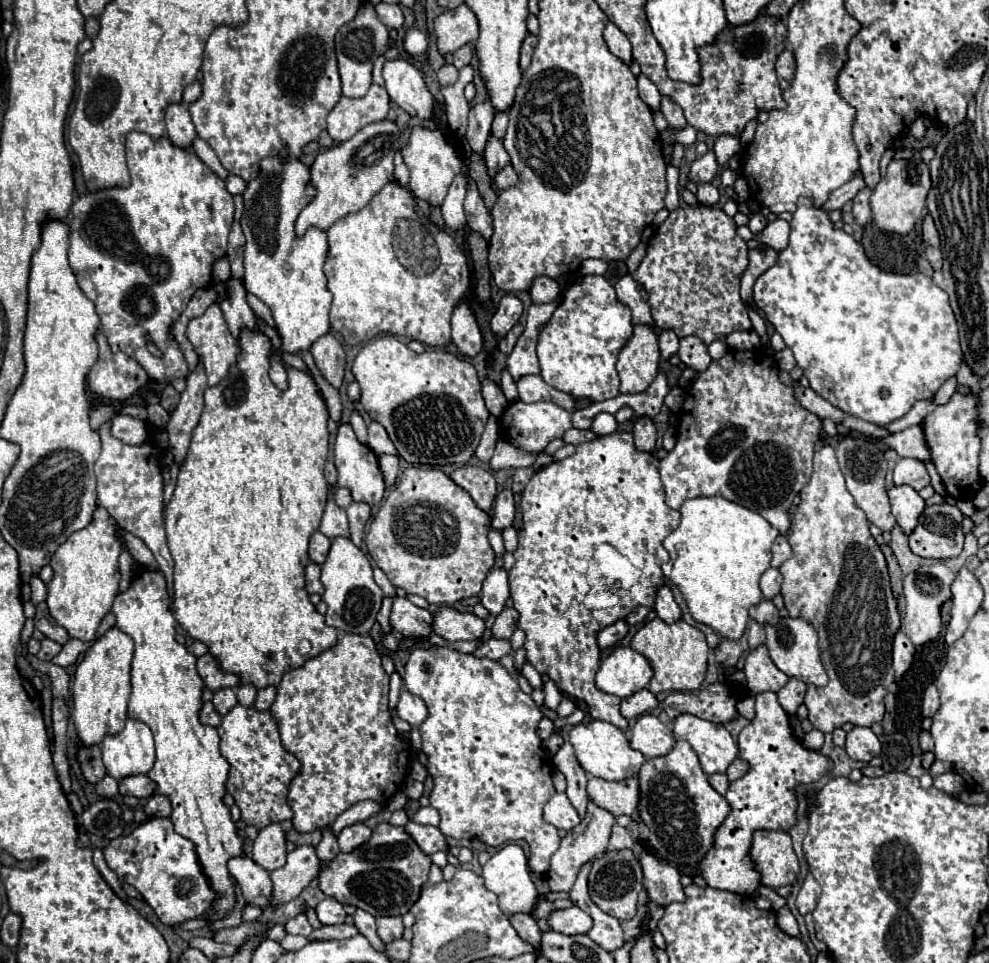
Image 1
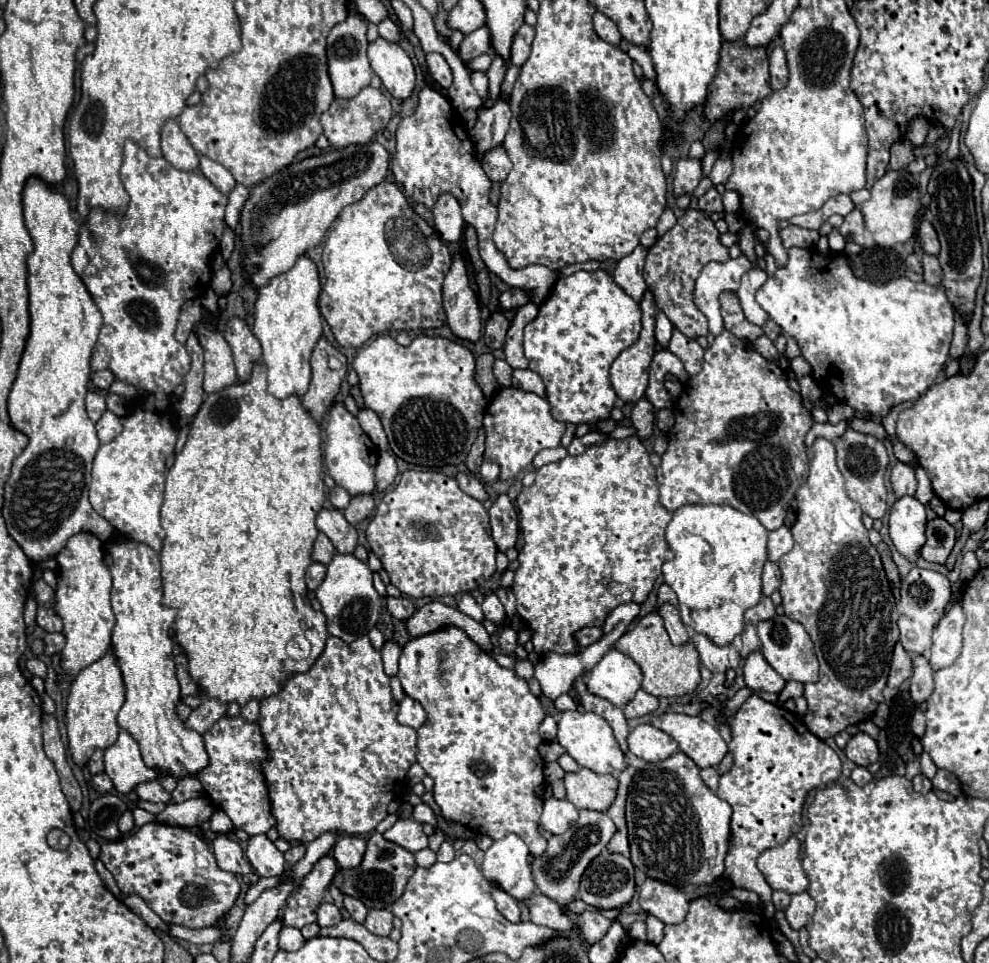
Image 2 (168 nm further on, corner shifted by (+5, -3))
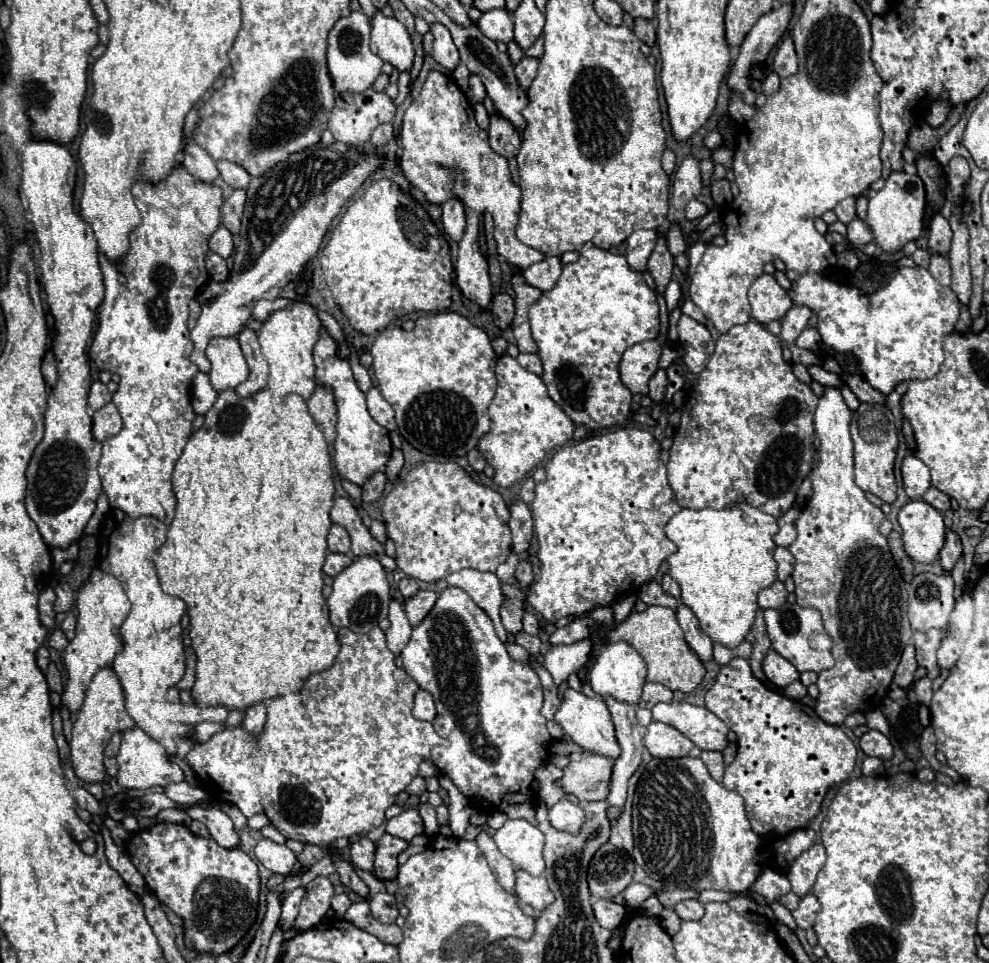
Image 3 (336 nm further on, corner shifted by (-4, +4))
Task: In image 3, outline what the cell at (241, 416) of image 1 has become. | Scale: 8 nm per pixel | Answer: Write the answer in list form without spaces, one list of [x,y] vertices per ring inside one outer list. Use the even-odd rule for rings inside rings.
[[[264,388],[250,398],[238,398],[234,394],[234,390],[220,392],[212,410],[208,410],[208,414],[206,414],[204,426],[188,438],[182,456],[176,460],[174,474],[172,474],[172,486],[174,486],[174,494],[178,500],[176,516],[174,516],[172,524],[168,526],[166,542],[156,550],[154,562],[156,562],[156,572],[160,578],[162,590],[166,594],[182,598],[188,606],[190,638],[192,638],[192,648],[198,658],[194,688],[192,688],[194,704],[224,706],[228,710],[244,712],[252,704],[266,702],[276,696],[300,692],[304,682],[308,680],[308,676],[330,668],[330,664],[334,664],[334,660],[340,652],[336,630],[332,628],[332,624],[328,620],[328,608],[326,608],[326,600],[322,594],[322,588],[324,588],[322,566],[324,566],[324,560],[328,554],[326,536],[332,526],[330,508],[334,504],[332,462],[330,462],[330,454],[328,454],[328,444],[326,444],[320,428],[308,414],[304,398],[298,394],[290,394],[280,404],[272,398],[270,388]]]

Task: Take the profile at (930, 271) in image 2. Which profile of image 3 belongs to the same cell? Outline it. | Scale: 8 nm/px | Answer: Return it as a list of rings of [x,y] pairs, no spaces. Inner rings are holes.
[[[932,254],[928,272],[934,276],[934,280],[938,280],[938,284],[942,284],[942,286],[950,286],[950,262],[948,262],[946,256]]]

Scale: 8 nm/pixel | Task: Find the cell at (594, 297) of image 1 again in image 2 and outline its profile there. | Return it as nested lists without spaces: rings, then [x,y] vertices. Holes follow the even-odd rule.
[[[577,271],[569,277],[559,277],[551,295],[539,305],[539,315],[525,327],[525,357],[529,359],[529,369],[535,371],[545,387],[547,401],[555,419],[563,423],[589,423],[595,425],[599,419],[609,419],[615,405],[615,391],[609,381],[609,367],[617,355],[631,347],[641,331],[641,309],[639,305],[615,285],[615,281],[605,271]]]

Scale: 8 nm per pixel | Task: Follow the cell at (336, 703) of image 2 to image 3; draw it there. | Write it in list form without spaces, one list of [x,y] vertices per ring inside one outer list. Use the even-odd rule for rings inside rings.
[[[378,626],[368,634],[340,628],[338,642],[342,650],[332,668],[312,674],[300,692],[266,702],[268,720],[262,736],[252,742],[248,732],[246,738],[250,754],[246,754],[248,764],[244,772],[248,774],[250,786],[260,796],[262,812],[258,814],[266,814],[270,824],[288,840],[316,844],[324,852],[334,854],[334,866],[342,884],[366,898],[368,886],[360,880],[356,868],[332,850],[332,842],[342,836],[350,838],[366,834],[370,828],[380,826],[386,820],[384,812],[394,804],[396,794],[410,784],[418,774],[420,762],[430,758],[430,750],[436,744],[442,744],[442,738],[430,722],[422,722],[412,716],[418,684],[394,664],[394,654],[388,650],[384,632]]]

